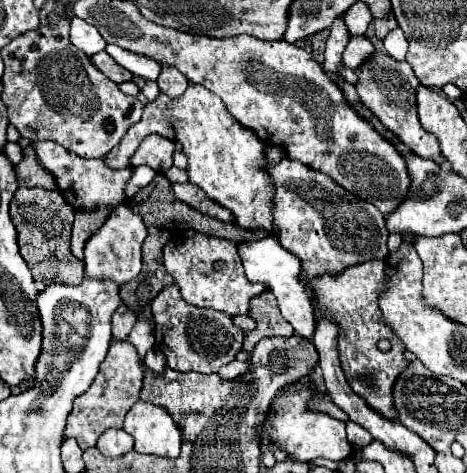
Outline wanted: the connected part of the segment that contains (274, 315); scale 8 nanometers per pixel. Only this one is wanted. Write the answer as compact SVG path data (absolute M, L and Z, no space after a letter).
M264 290L262 294L258 294L250 300L248 316L256 320L256 328L250 334L246 334L246 338L244 338L246 352L252 352L256 342L260 342L264 336L290 336L290 334L294 334L290 322L286 322L282 318L276 298L270 290Z

